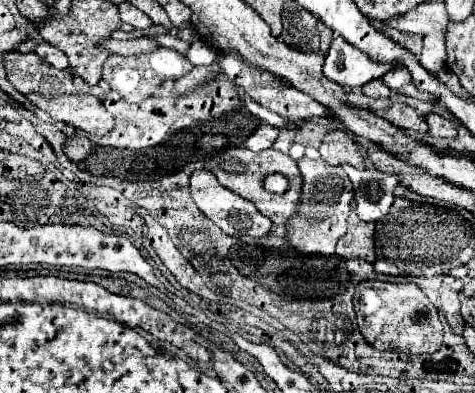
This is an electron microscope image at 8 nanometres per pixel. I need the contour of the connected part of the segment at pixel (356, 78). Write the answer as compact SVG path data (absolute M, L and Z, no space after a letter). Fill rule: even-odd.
M336 37L324 63L324 75L344 87L362 87L368 81L382 79L392 63L372 61L364 51L350 45L344 37Z

